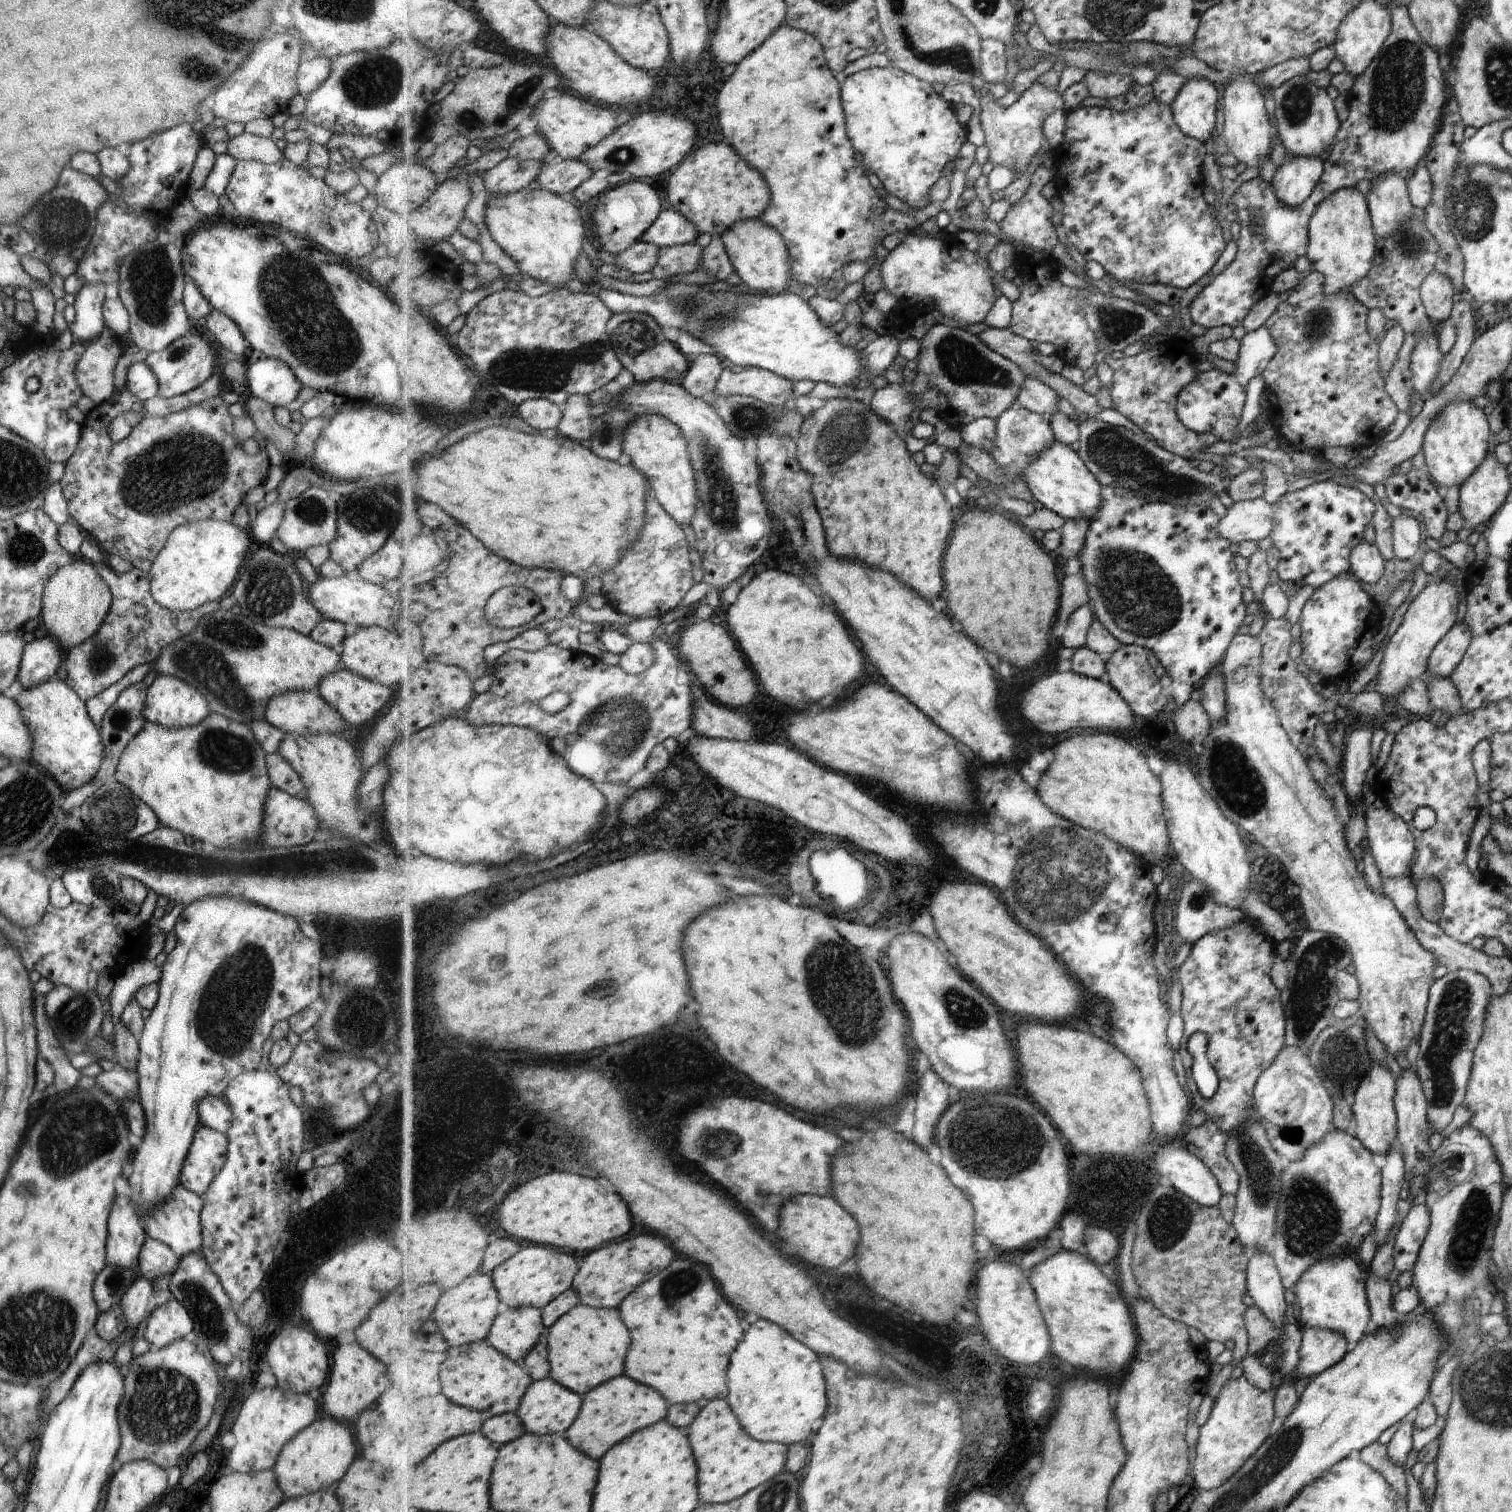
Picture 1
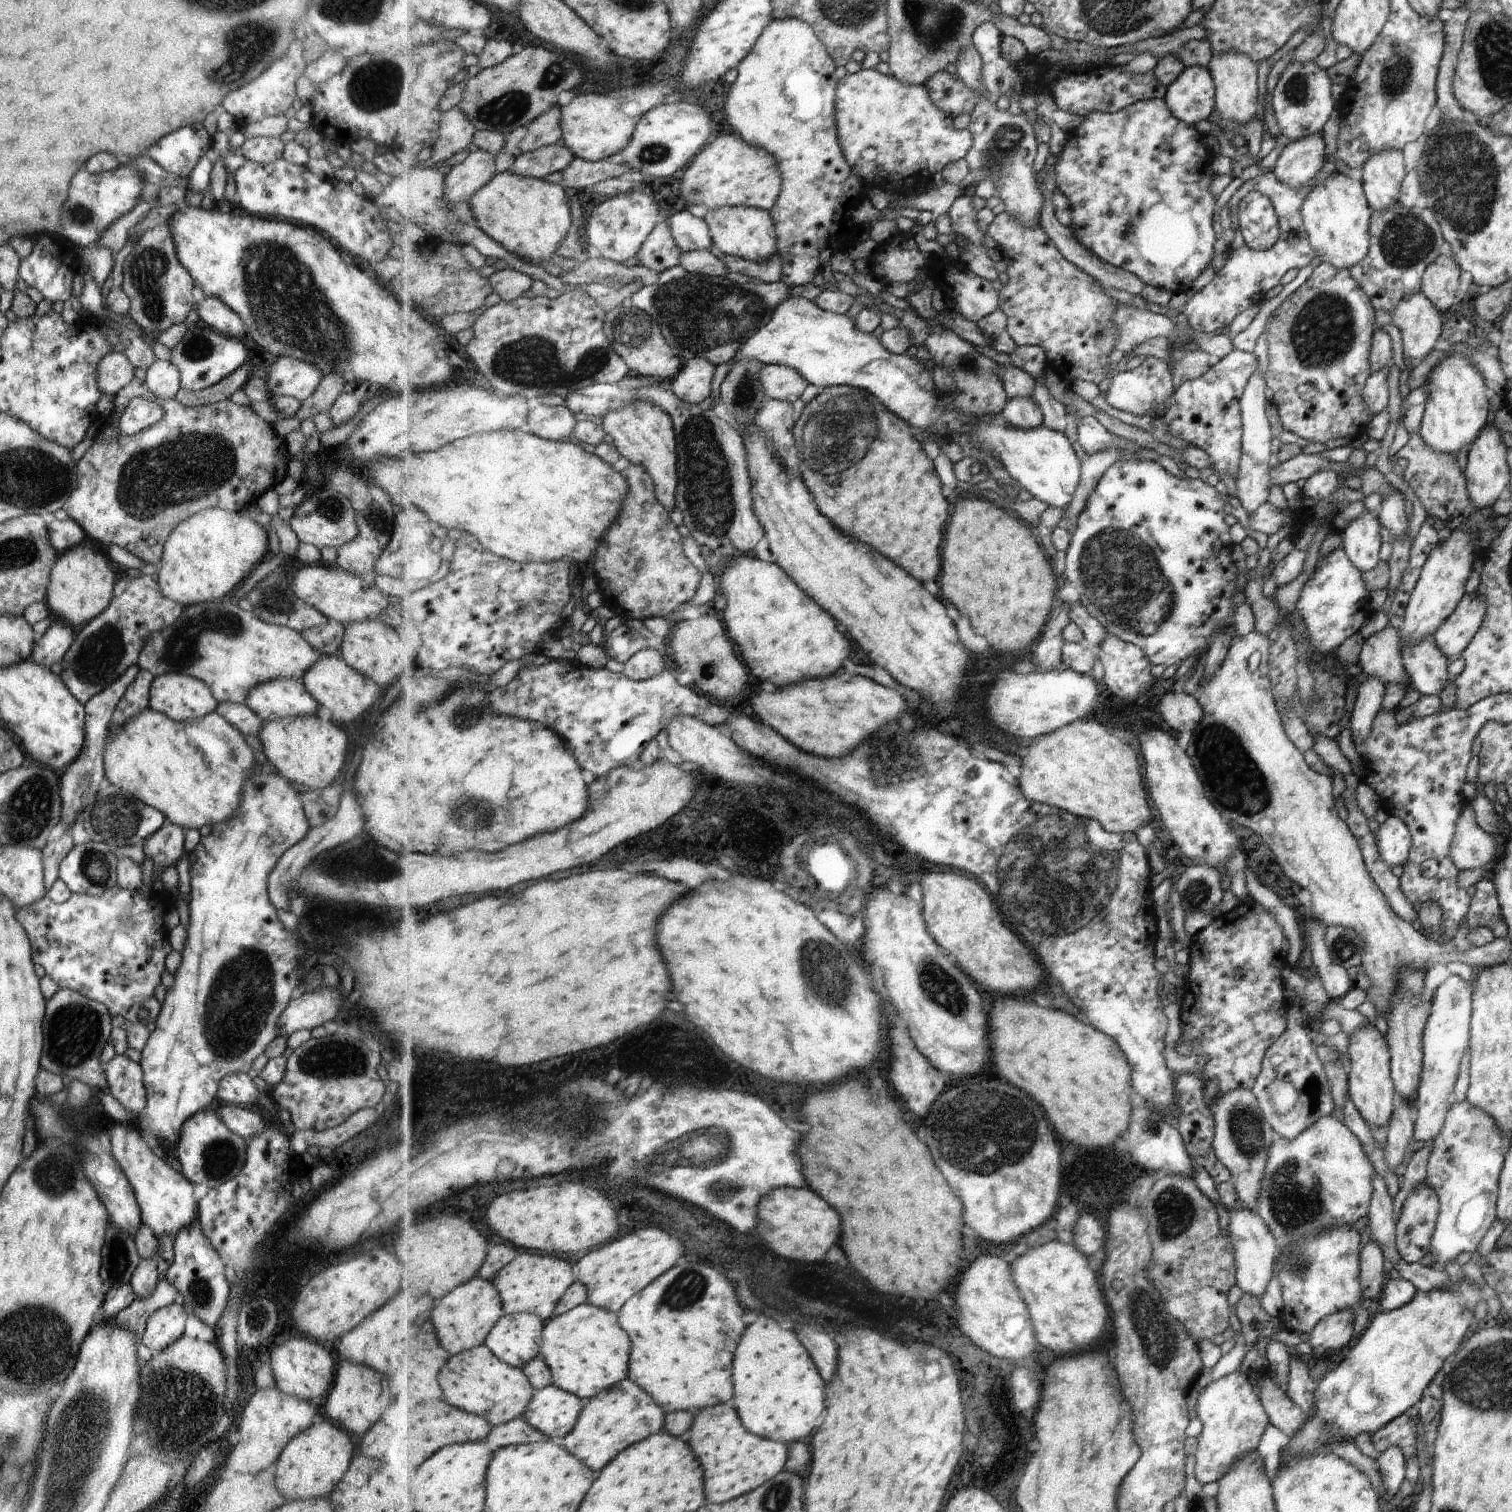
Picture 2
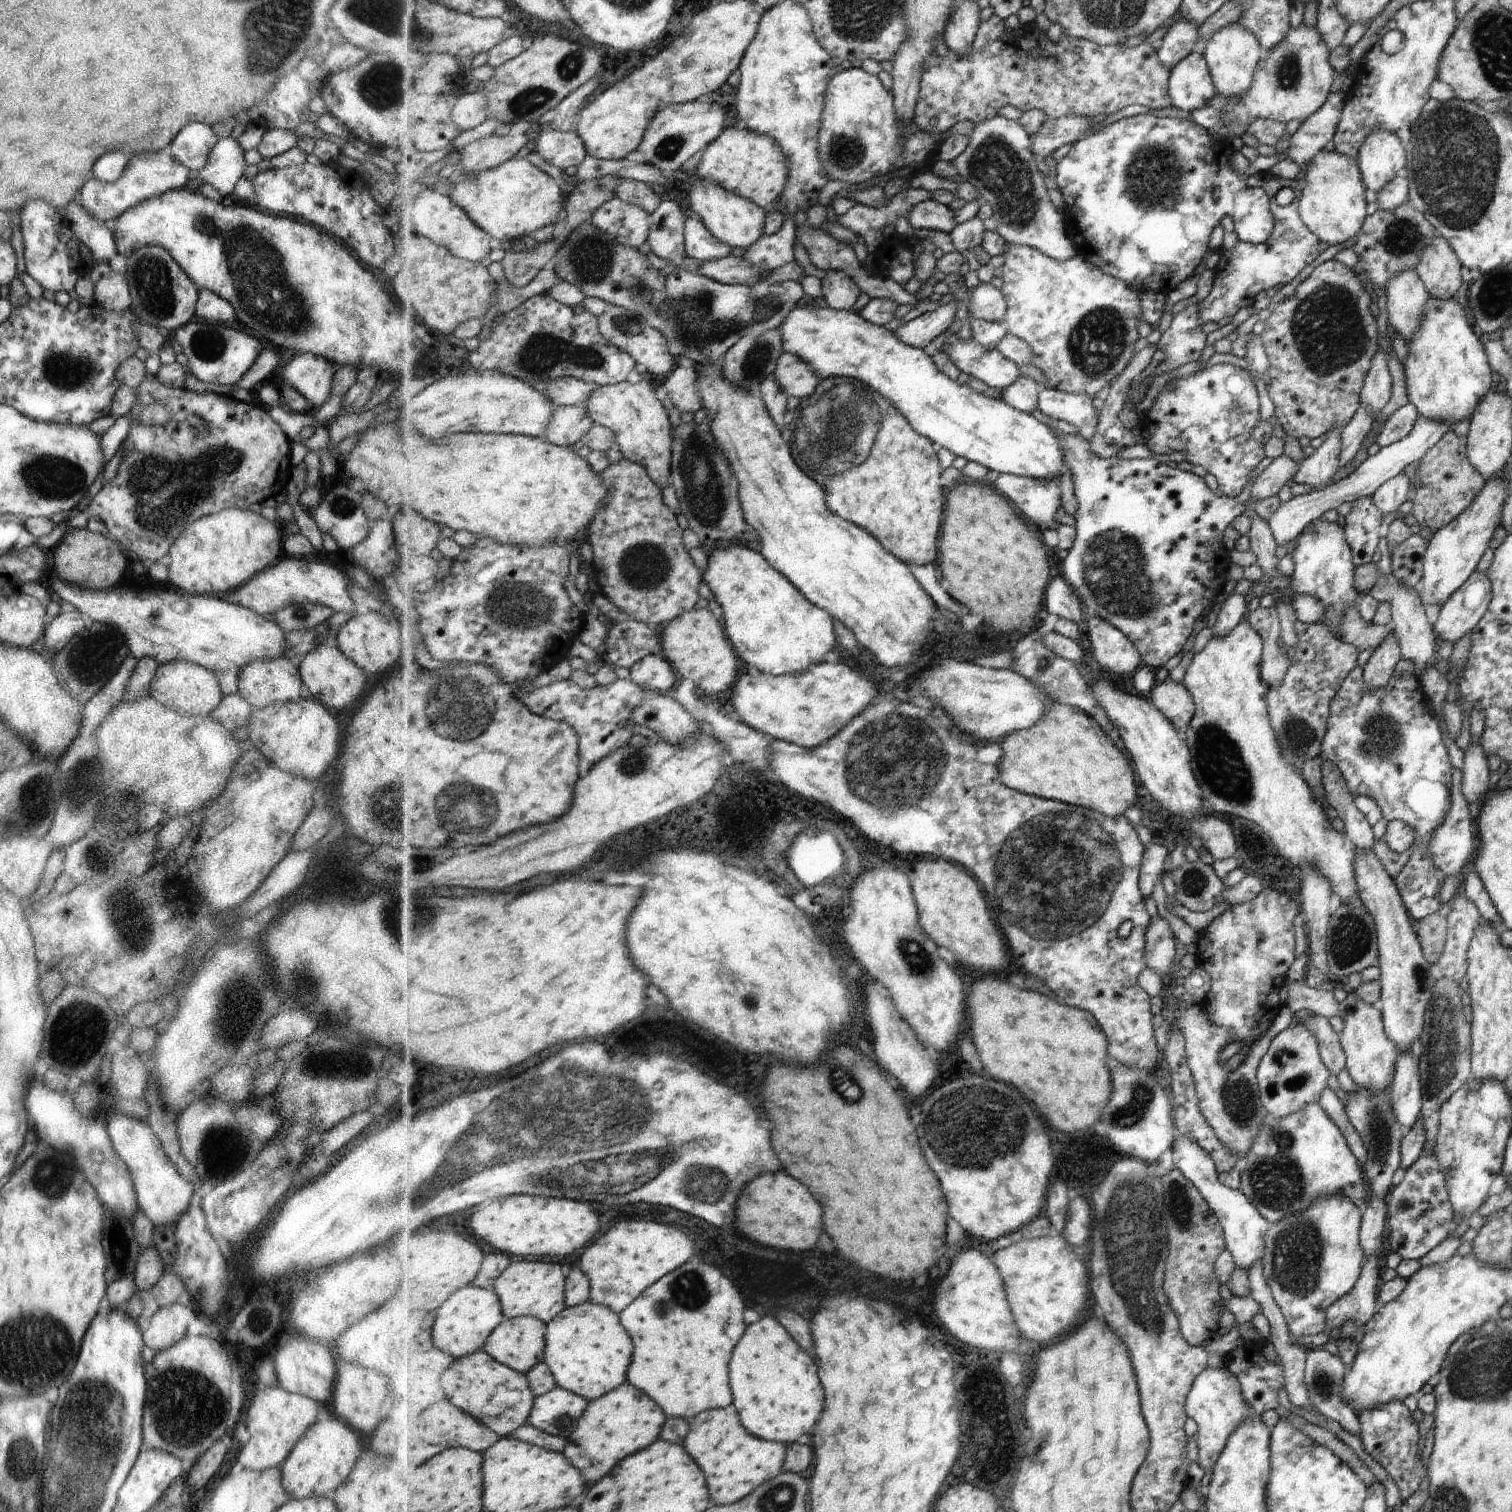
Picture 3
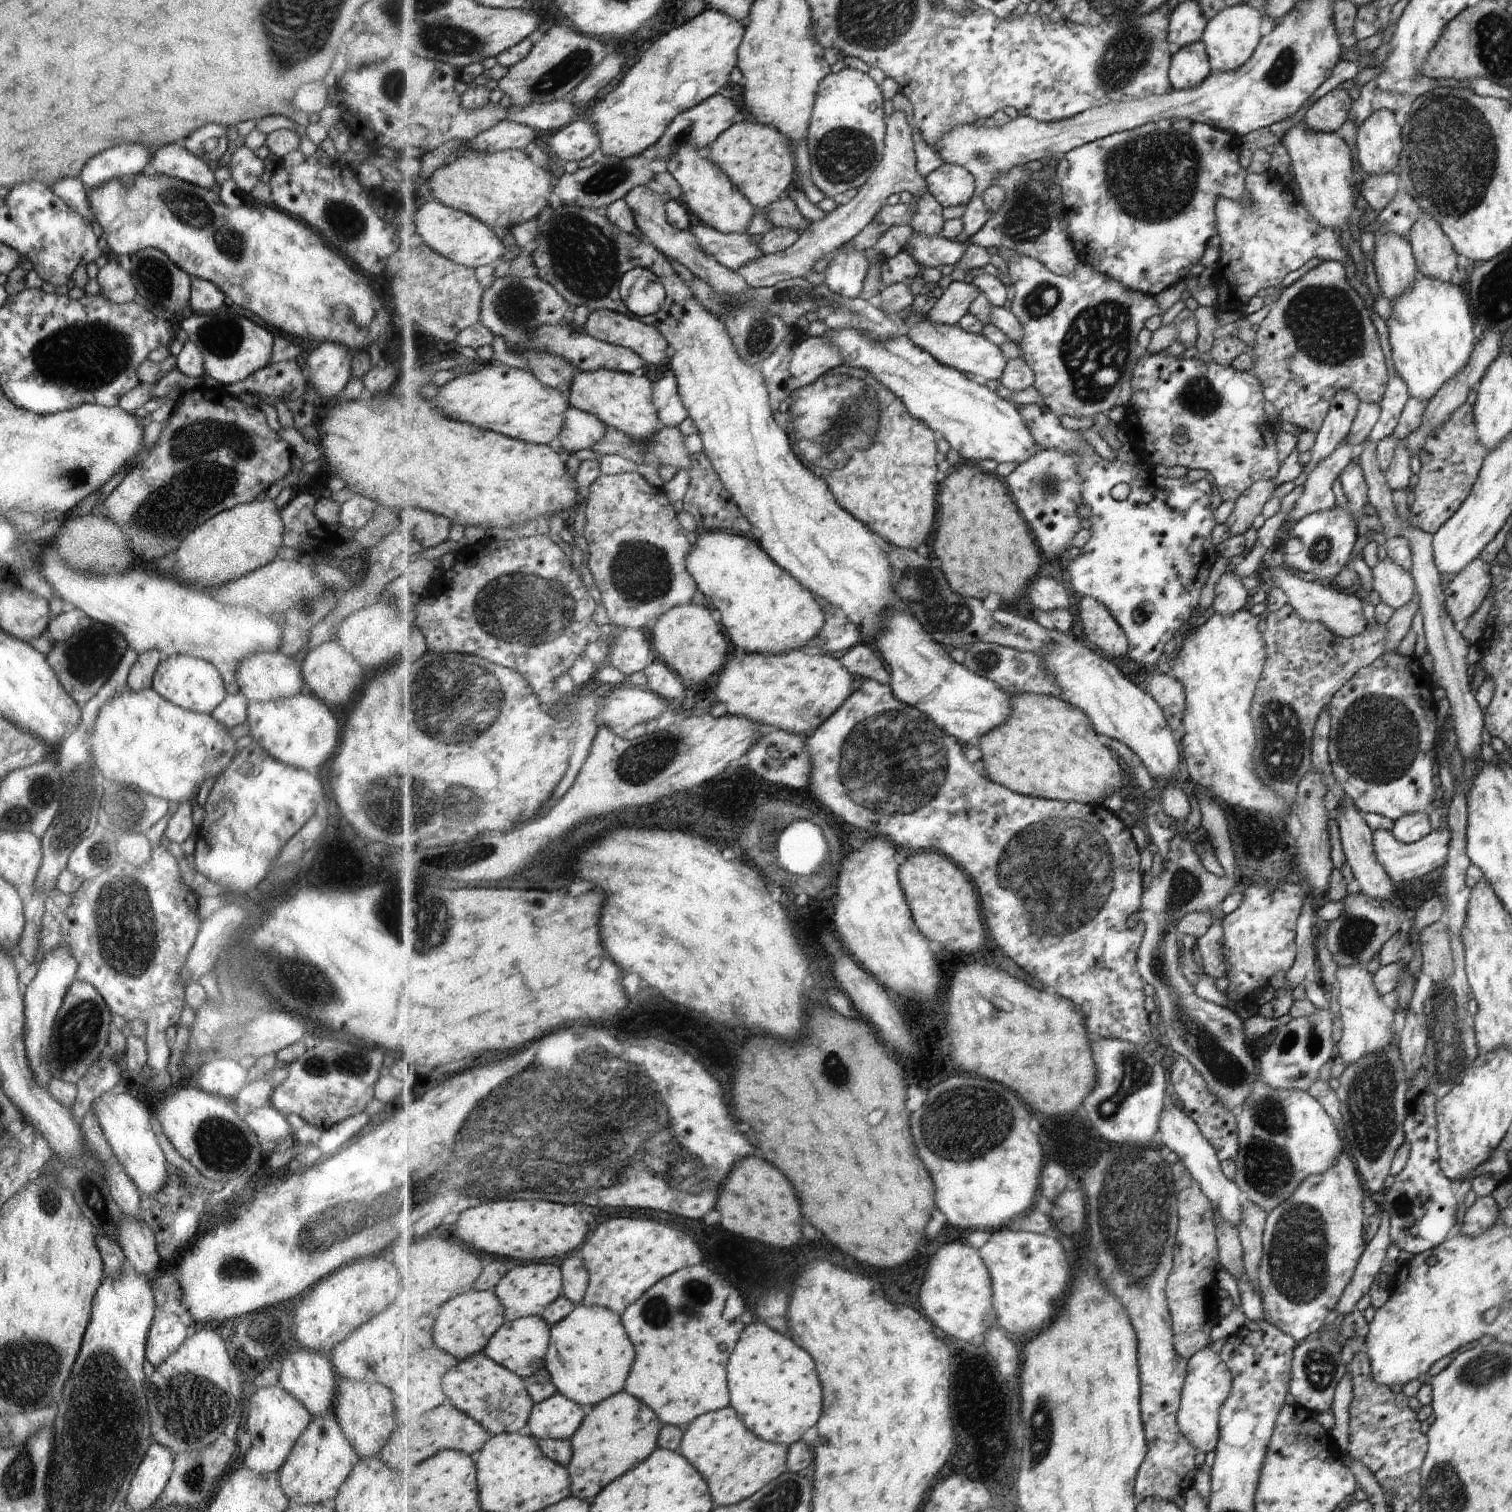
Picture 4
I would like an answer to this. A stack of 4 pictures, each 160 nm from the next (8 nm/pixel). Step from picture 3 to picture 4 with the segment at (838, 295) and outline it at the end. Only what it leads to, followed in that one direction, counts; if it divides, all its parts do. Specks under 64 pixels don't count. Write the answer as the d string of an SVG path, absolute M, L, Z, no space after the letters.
M846 248L829 264L825 272L826 283L832 291L846 298L860 298L864 294L864 280L870 264L866 252L858 248Z

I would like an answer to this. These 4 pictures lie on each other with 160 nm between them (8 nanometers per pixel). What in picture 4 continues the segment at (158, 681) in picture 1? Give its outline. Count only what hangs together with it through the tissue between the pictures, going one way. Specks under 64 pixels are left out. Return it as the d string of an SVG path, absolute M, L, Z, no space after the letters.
M188 655L165 657L153 678L153 690L170 703L184 708L186 711L194 711L210 715L226 698L227 691L222 674L214 664Z

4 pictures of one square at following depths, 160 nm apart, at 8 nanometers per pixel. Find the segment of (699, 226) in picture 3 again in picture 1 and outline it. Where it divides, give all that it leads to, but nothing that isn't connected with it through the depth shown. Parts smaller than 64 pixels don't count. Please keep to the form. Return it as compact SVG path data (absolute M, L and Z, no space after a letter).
M671 208L660 215L656 224L641 240L658 245L660 248L666 248L694 243L700 235L701 232L694 221Z

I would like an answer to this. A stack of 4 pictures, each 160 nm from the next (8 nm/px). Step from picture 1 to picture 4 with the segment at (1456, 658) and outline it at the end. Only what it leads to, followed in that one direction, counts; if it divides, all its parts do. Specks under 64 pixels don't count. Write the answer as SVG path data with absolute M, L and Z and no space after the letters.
M1478 557L1444 586L1444 608L1450 620L1454 624L1468 620L1480 608L1490 590L1490 564Z

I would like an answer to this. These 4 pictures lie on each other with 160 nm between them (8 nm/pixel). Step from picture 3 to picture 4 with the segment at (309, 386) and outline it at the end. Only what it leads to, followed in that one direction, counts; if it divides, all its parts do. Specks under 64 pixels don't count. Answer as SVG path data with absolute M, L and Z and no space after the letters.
M324 342L300 359L308 387L315 389L319 402L338 396L352 376L353 353L344 344Z

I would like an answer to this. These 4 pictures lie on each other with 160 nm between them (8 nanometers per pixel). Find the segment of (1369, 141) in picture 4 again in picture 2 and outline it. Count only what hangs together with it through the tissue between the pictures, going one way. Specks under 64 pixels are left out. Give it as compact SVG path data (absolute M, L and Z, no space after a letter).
M1398 149L1373 154L1362 169L1363 191L1373 211L1381 211L1397 202L1402 179L1408 170Z

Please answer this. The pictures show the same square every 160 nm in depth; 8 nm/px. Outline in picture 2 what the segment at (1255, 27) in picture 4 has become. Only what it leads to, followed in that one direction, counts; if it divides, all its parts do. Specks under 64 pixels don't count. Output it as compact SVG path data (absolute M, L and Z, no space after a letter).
M1226 51L1225 55L1213 54L1207 66L1217 84L1218 110L1222 117L1231 120L1237 127L1249 123L1262 113L1256 85L1257 66L1248 55L1238 51Z

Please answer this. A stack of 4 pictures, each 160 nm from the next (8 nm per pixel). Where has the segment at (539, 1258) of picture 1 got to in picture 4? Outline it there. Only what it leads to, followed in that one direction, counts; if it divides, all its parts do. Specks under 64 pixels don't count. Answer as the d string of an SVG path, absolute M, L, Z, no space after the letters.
M522 1264L512 1268L494 1291L505 1305L508 1320L542 1317L550 1326L566 1320L578 1308L565 1294L565 1277L561 1266L554 1264Z

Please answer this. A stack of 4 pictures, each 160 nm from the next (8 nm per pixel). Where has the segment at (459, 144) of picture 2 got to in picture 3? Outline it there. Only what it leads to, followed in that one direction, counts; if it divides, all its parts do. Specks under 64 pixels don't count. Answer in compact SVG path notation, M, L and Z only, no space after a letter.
M480 91L464 95L454 108L453 118L461 133L484 124L490 118L488 98Z

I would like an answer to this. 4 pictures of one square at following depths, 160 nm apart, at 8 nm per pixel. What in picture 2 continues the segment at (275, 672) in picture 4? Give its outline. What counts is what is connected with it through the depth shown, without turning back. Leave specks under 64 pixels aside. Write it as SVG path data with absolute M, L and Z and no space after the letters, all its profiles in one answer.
M280 677L253 686L245 703L263 721L286 715L316 715L318 701L305 690L300 679Z

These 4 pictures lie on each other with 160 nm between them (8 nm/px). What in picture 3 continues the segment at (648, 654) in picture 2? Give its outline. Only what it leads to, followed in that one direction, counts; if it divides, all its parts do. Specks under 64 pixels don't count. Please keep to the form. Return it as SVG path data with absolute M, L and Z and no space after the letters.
M659 655L648 656L638 662L632 670L632 679L648 692L671 694L672 688L682 681L682 677L675 673L675 666L665 657Z

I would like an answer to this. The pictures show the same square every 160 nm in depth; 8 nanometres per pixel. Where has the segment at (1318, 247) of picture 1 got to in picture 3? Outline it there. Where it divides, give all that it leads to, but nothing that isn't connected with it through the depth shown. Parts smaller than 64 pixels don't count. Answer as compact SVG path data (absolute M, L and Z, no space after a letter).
M1324 149L1303 168L1306 188L1298 200L1299 214L1304 226L1318 238L1322 246L1345 247L1360 232L1370 214L1365 186L1356 160L1342 156L1335 150Z

